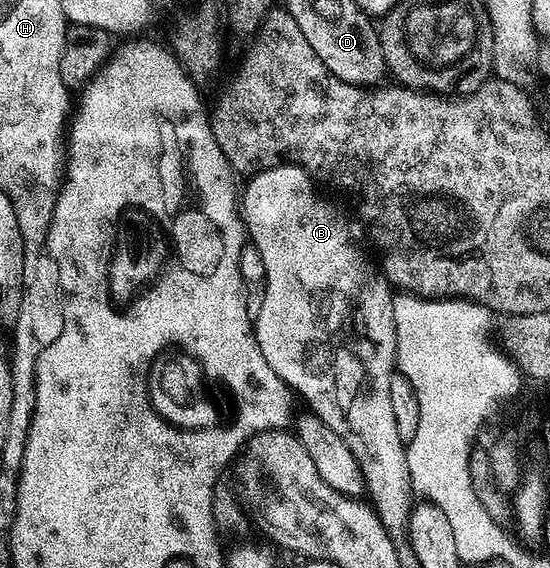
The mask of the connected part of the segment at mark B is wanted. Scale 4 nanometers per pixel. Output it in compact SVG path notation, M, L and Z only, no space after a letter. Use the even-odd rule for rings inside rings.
M281 164L272 166L269 170L257 170L255 174L247 179L248 182L242 186L242 217L244 219L244 229L251 245L258 248L262 256L262 264L266 268L266 280L264 281L264 299L262 308L254 315L254 329L258 348L262 350L262 356L270 363L270 368L278 372L278 376L284 383L292 387L293 391L301 399L308 401L308 406L313 415L321 418L342 440L346 440L346 448L354 452L354 460L358 460L360 471L364 477L364 487L367 497L370 499L373 509L382 520L382 524L387 526L389 531L396 532L396 529L407 527L408 517L412 514L414 505L414 491L410 472L408 471L408 451L402 436L398 436L398 424L394 421L394 411L390 404L390 376L396 370L396 325L394 324L394 297L393 287L387 278L384 277L383 269L360 247L360 242L356 239L356 230L352 227L352 222L348 219L348 214L344 210L339 210L328 198L323 198L316 191L317 183L313 175L309 174L303 166L299 164Z

